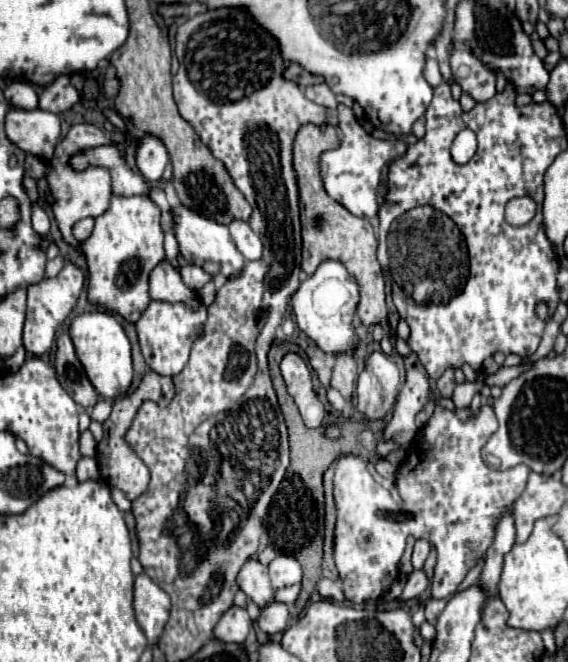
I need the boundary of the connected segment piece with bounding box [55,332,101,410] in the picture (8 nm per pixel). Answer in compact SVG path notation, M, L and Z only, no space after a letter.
M61 332L57 338L55 368L57 368L57 378L59 378L61 386L71 394L71 398L79 406L83 406L85 410L91 410L101 400L101 396L89 382L85 368L81 366L79 358L75 354L75 346L73 346L69 334L65 334L65 332Z

